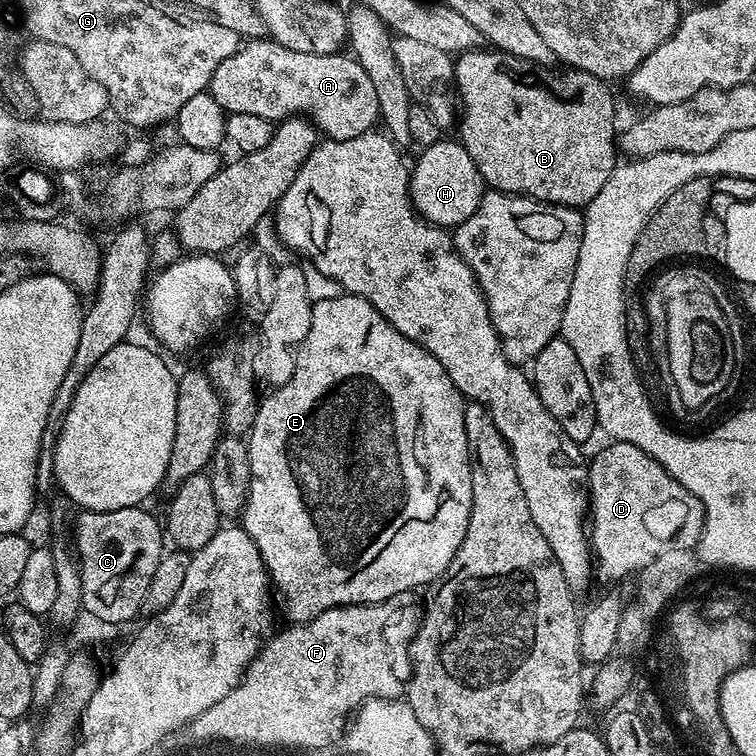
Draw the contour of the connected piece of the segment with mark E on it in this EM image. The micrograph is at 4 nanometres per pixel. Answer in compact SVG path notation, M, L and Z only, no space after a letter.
M343 294L312 305L310 330L296 349L296 365L292 377L279 385L268 397L259 401L247 433L248 457L252 481L248 501L244 504L242 527L258 546L271 587L292 624L305 624L331 608L351 604L376 604L393 598L402 591L419 590L423 584L439 581L450 566L462 538L472 509L472 461L468 455L468 439L464 429L465 397L450 382L450 374L442 370L442 362L422 346L410 342L370 302L361 296Z

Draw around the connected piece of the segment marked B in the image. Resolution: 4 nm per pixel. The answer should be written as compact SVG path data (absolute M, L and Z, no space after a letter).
M477 46L470 52L459 53L455 57L454 92L458 97L458 139L465 150L474 158L474 166L478 166L478 174L482 174L485 185L498 192L509 192L512 196L529 196L532 200L540 200L543 204L565 204L568 208L583 209L606 186L606 178L610 178L618 163L618 128L612 125L616 116L616 104L612 101L612 92L605 81L599 80L594 74L586 74L577 68L565 67L564 72L551 72L548 66L524 66L521 72L511 72L508 68L500 68L501 53L496 50L483 52Z

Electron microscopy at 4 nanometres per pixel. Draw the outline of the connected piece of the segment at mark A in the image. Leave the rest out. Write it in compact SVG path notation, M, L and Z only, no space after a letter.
M290 49L282 54L284 54L284 86L272 86L274 90L266 90L264 106L256 106L257 116L271 122L279 122L290 116L303 114L315 125L316 131L329 140L358 138L377 127L380 119L378 94L374 91L366 70L362 70L355 56L351 54L319 56L318 54L298 53Z

